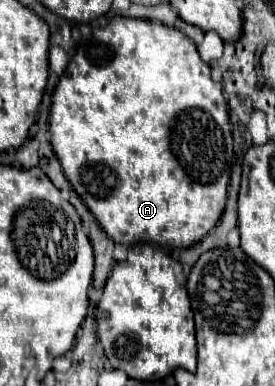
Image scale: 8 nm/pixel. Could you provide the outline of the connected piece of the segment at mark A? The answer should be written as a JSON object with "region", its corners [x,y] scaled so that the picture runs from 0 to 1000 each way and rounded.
{"region":[[[415,44],[385,70],[335,80],[335,91],[291,117],[240,184],[225,189],[204,236],[189,246],[182,277],[182,345],[189,345],[189,386],[233,438],[240,464],[262,474],[269,495],[313,526],[313,536],[349,562],[356,583],[415,630],[487,635],[502,624],[560,630],[560,635],[618,635],[618,640],[691,640],[720,630],[756,598],[785,583],[807,557],[822,526],[822,495],[836,474],[836,427],[851,422],[844,402],[844,350],[829,334],[829,277],[807,246],[807,220],[771,205],[764,168],[727,153],[727,137],[691,96],[655,85],[633,70],[531,54],[531,49],[473,49],[473,44]]]}

